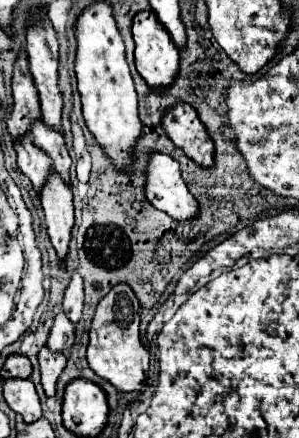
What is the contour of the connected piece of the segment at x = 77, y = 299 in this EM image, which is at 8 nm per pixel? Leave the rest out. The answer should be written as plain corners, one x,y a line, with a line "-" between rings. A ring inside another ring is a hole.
78,273
72,275
72,281
64,293
64,303
62,311
64,315
76,325
82,315
82,305
84,305
84,287
82,287
82,277

